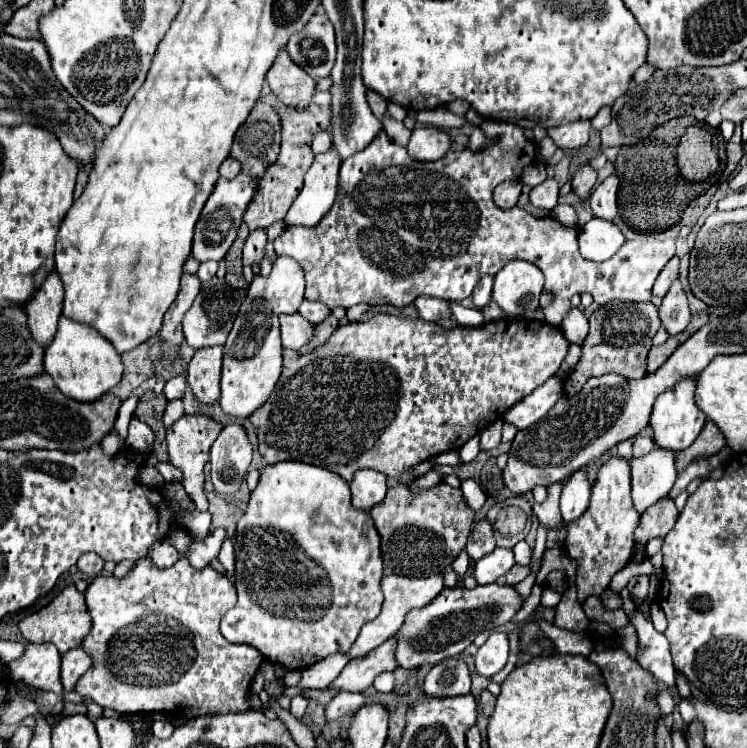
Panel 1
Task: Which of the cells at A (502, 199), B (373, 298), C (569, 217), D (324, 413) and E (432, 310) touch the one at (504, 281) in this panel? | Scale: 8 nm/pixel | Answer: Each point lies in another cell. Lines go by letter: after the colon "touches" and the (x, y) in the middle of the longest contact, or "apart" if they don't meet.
A: apart
B: touches (528, 262)
C: apart
D: touches (513, 317)
E: apart

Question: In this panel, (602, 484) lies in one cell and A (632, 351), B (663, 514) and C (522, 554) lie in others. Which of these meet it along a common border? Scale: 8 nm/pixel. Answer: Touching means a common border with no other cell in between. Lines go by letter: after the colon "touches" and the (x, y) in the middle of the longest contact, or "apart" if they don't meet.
A: apart
B: touches (636, 529)
C: apart

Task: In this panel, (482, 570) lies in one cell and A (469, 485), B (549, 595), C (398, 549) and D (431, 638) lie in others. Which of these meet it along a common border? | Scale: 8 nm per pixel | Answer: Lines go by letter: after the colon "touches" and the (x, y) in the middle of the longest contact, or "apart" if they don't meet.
A: apart
B: apart
C: apart
D: touches (487, 584)

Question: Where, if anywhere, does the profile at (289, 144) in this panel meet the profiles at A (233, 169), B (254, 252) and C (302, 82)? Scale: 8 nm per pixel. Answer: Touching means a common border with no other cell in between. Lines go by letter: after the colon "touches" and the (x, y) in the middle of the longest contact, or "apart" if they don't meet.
A: apart
B: touches (257, 228)
C: touches (306, 107)

